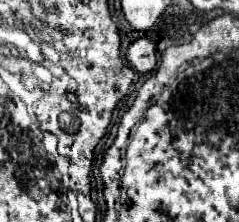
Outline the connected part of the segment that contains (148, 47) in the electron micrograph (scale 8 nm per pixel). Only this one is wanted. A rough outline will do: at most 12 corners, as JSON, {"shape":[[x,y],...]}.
{"shape":[[134,40],[126,58],[136,72],[156,66],[156,42]]}

